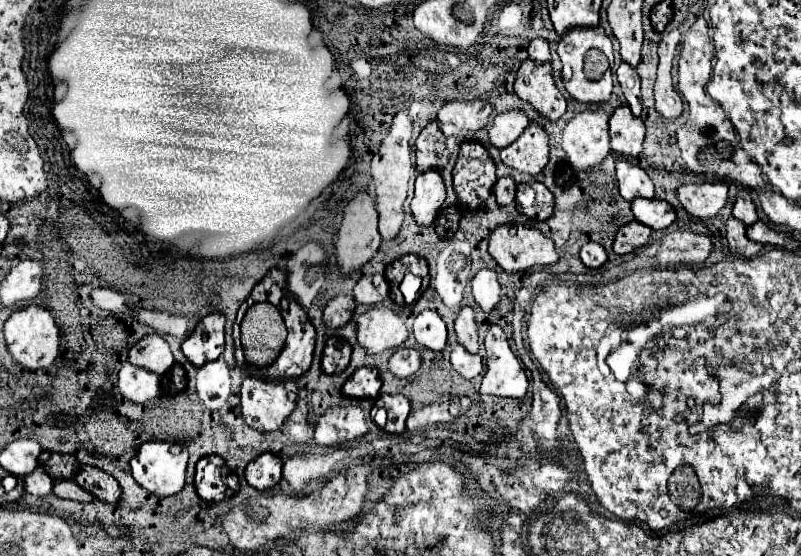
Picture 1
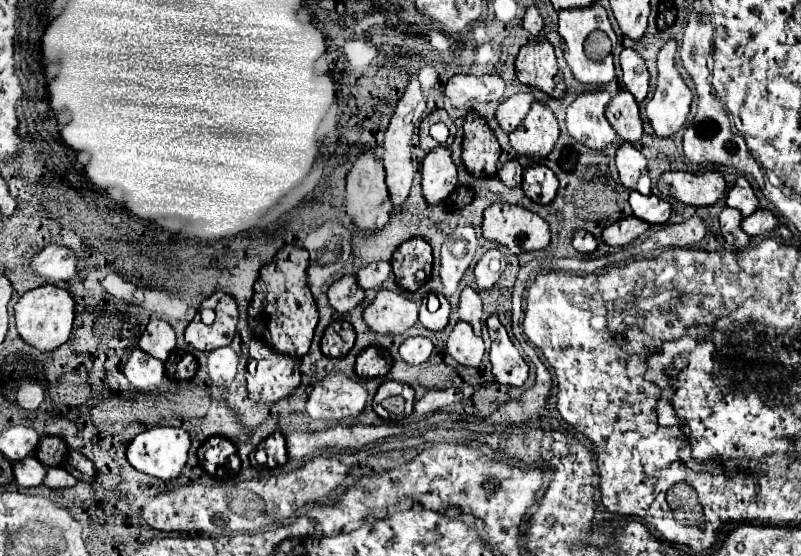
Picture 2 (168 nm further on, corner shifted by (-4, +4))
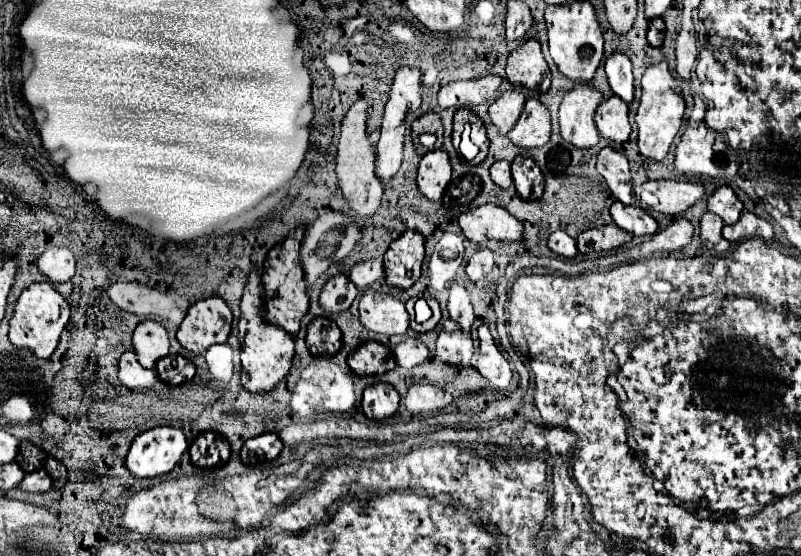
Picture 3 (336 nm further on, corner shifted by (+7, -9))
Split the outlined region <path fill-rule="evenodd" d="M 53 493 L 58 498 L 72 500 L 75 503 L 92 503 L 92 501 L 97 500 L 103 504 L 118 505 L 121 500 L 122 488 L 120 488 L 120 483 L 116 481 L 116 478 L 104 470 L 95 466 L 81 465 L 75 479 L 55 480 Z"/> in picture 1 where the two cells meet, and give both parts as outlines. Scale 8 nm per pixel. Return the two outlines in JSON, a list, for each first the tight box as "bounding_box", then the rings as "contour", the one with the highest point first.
[{"bounding_box":[74,465,121,505],"contour":[[[81,465],[74,482],[87,492],[91,492],[95,499],[103,504],[118,505],[121,500],[120,483],[114,476],[95,466]]]},{"bounding_box":[53,479,96,503],"contour":[[[74,479],[55,480],[53,493],[58,498],[72,500],[75,503],[92,503],[92,501],[96,500],[91,492],[87,492],[79,484],[76,484]]]}]

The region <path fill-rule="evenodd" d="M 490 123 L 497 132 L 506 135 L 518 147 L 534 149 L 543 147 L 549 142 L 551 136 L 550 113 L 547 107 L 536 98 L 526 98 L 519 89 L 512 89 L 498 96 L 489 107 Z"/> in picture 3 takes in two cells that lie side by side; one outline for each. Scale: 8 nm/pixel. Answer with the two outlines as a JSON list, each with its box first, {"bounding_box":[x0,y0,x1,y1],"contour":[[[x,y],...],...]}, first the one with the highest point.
[{"bounding_box":[488,89,526,134],"contour":[[[519,89],[507,91],[491,102],[488,116],[499,134],[509,134],[517,123],[525,102],[526,95]]]},{"bounding_box":[506,98,551,147],"contour":[[[526,98],[523,111],[513,129],[506,136],[518,147],[543,147],[551,136],[549,110],[536,98]]]}]

